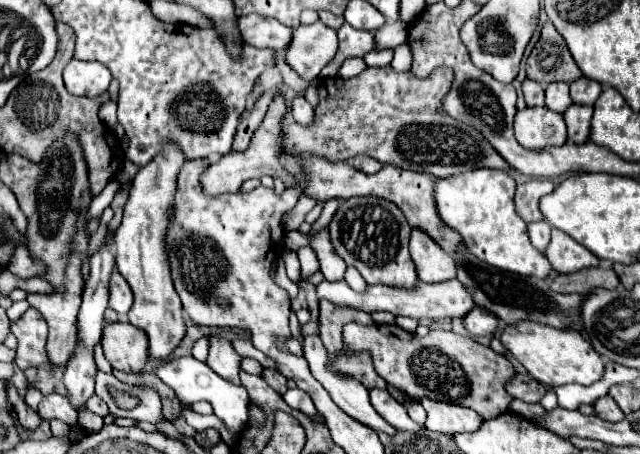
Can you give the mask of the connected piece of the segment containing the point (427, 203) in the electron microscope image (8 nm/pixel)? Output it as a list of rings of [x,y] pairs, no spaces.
[[[302,154],[306,158],[306,168],[310,170],[310,182],[306,184],[306,194],[310,194],[312,198],[326,202],[330,198],[350,198],[350,196],[378,196],[384,200],[394,202],[406,216],[410,226],[422,228],[426,234],[430,234],[444,252],[452,254],[454,246],[458,246],[458,242],[462,242],[462,236],[450,228],[448,224],[442,222],[438,210],[436,210],[436,200],[434,200],[434,188],[436,188],[436,176],[428,176],[422,172],[412,172],[412,170],[404,170],[398,166],[384,166],[380,172],[376,174],[360,174],[358,170],[354,170],[348,162],[328,162],[324,158],[318,156],[308,156]]]

